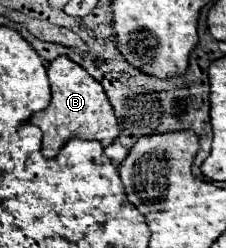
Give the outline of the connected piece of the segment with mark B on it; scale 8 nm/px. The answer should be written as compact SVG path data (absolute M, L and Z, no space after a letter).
M59 56L49 62L47 78L51 84L51 104L43 112L35 112L35 116L31 116L31 122L43 132L41 154L45 158L53 158L69 138L87 138L109 146L119 136L121 130L105 90L95 78L87 74L85 68L65 56Z

